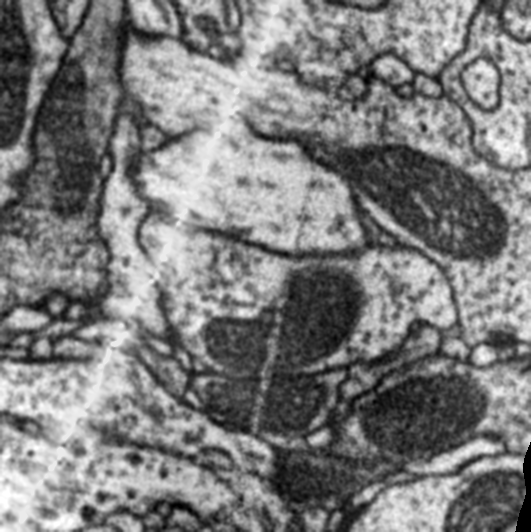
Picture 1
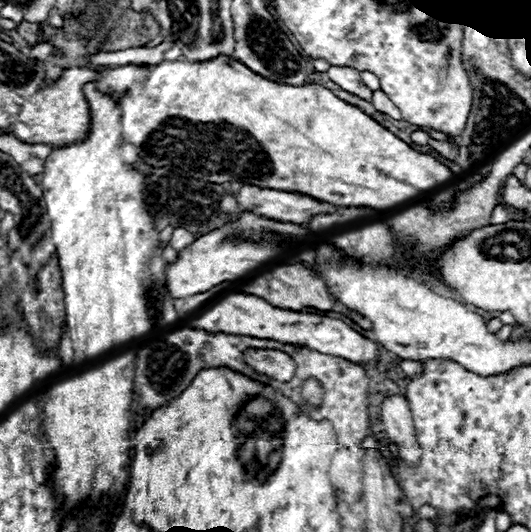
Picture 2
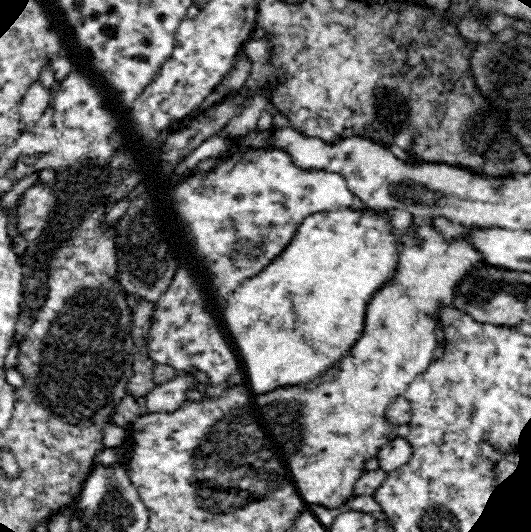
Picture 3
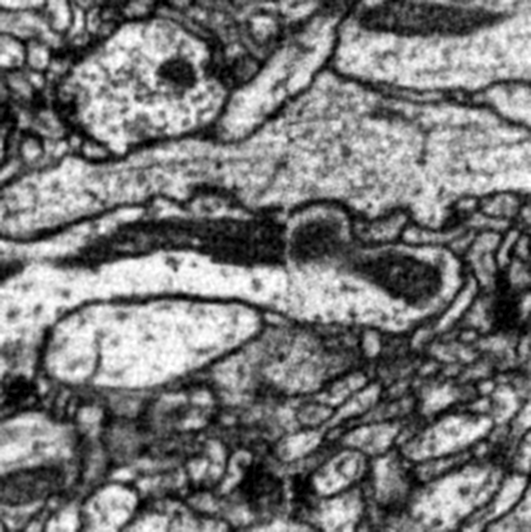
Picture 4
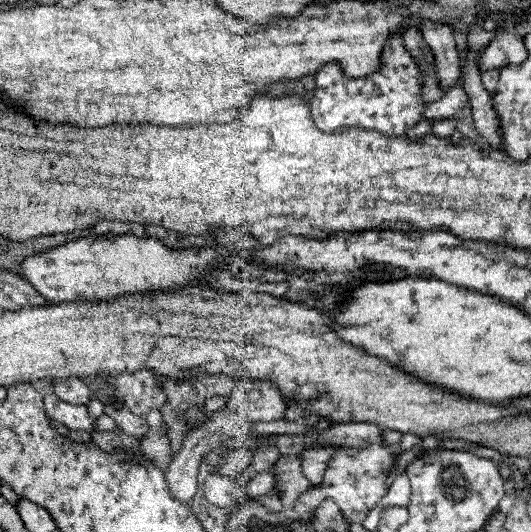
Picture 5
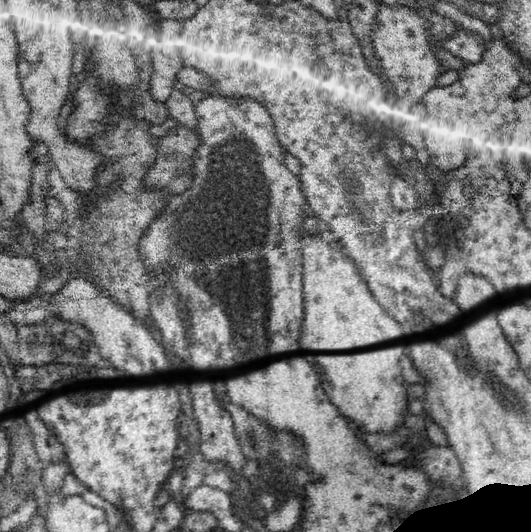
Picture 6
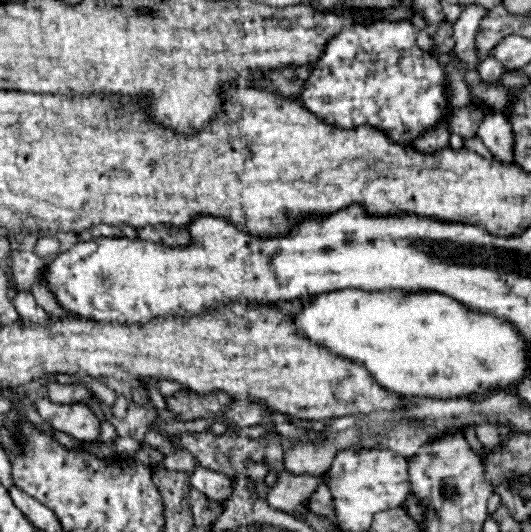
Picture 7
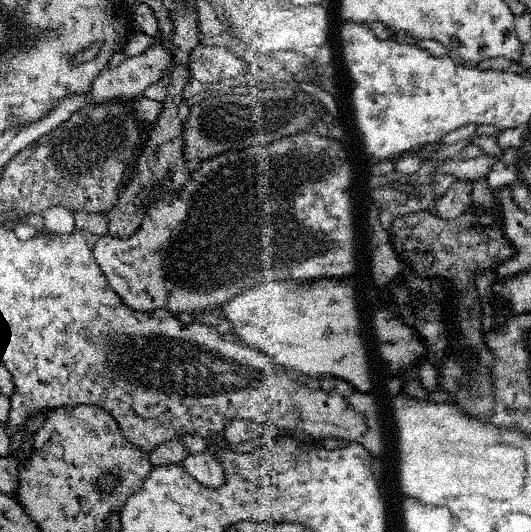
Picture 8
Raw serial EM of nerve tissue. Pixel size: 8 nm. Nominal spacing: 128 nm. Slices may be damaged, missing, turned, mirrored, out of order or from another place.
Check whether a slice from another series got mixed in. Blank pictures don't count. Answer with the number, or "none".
2

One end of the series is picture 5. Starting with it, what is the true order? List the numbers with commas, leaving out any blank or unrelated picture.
5, 7, 4, 6, 8, 1, 3

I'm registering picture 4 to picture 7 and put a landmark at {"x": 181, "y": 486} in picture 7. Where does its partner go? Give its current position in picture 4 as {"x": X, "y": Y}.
{"x": 349, "y": 486}

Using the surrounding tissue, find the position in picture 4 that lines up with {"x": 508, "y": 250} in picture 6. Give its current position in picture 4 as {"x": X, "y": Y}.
{"x": 237, "y": 512}

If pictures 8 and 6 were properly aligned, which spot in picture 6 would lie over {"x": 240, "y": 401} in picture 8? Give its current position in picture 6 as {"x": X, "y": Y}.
{"x": 383, "y": 197}

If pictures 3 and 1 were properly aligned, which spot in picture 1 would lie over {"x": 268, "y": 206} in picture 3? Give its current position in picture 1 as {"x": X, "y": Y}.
{"x": 188, "y": 256}

